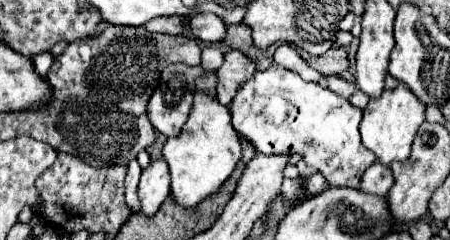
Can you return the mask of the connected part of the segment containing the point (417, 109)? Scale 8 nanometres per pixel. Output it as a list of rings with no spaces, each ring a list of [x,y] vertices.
[[[399,85],[393,91],[385,91],[385,95],[381,95],[377,101],[369,101],[369,105],[363,109],[361,121],[363,145],[371,149],[377,161],[387,167],[391,167],[393,163],[405,163],[411,155],[415,133],[423,121],[425,121],[425,105],[421,105],[405,85]]]

